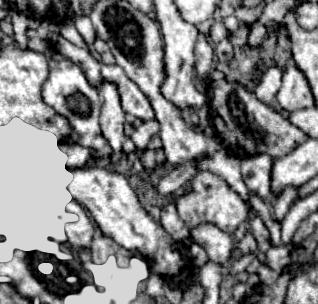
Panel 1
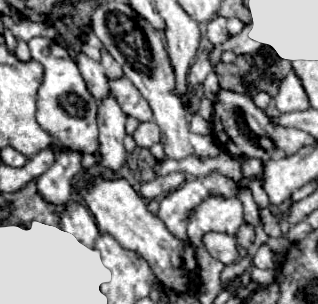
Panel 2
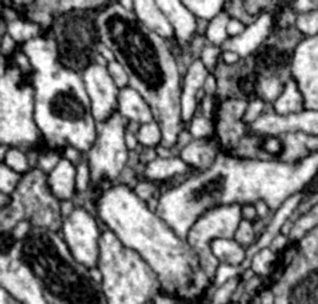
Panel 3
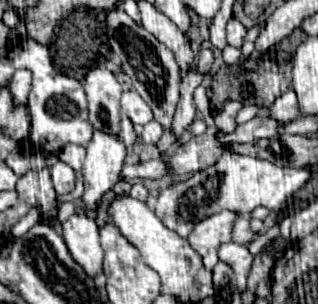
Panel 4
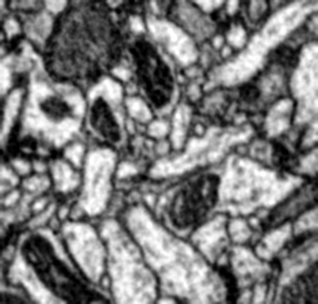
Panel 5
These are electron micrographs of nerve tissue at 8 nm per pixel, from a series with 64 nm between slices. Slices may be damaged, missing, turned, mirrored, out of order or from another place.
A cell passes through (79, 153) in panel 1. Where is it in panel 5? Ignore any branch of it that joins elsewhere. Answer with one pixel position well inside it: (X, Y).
(65, 181)

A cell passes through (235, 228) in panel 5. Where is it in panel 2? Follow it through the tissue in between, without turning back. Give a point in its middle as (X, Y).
(245, 236)

